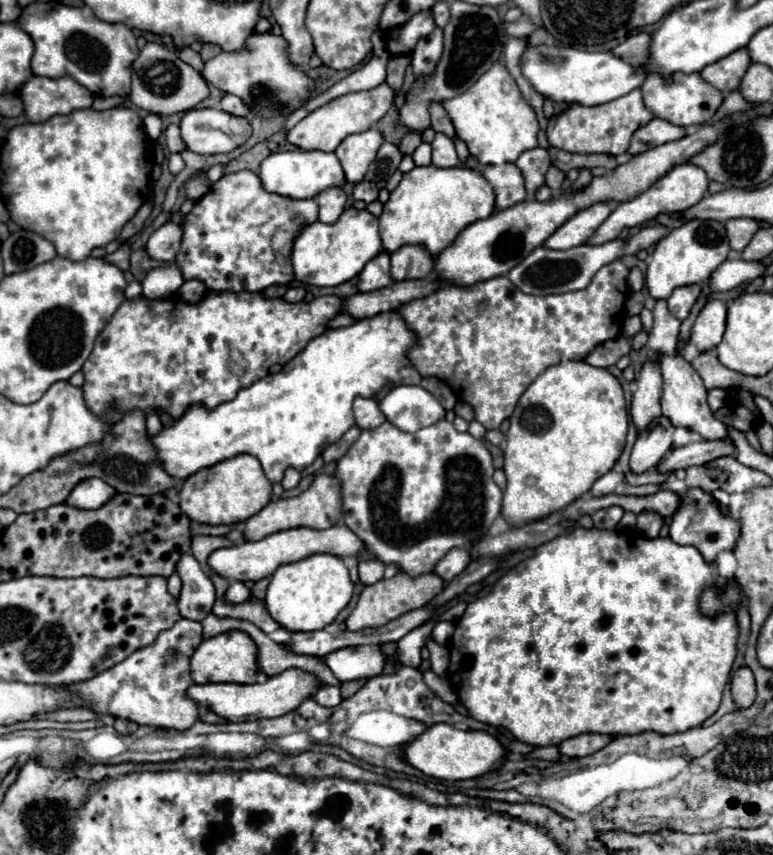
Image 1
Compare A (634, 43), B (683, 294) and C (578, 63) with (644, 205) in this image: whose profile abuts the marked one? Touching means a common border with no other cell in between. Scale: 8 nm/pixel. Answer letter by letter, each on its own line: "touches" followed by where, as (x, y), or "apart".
A: apart
B: apart
C: apart

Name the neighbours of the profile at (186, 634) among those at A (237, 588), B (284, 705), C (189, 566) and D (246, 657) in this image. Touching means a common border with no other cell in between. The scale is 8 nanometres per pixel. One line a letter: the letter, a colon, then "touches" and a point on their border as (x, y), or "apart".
A: apart
B: touches (188, 696)
C: touches (191, 619)
D: touches (190, 660)

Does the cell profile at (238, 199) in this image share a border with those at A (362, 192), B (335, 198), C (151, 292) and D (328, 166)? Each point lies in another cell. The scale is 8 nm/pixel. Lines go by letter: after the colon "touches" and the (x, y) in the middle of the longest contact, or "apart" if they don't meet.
A: apart
B: touches (318, 207)
C: touches (180, 271)
D: touches (278, 193)

